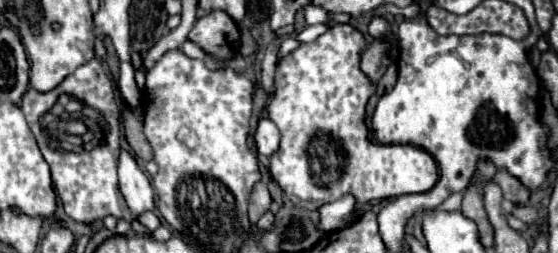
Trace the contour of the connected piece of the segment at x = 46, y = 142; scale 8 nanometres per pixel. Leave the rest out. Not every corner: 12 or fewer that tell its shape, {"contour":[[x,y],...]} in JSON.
{"contour":[[93,58],[21,110],[65,214],[129,220],[121,116]]}

